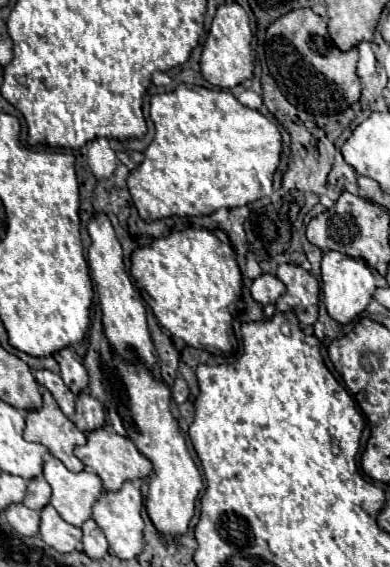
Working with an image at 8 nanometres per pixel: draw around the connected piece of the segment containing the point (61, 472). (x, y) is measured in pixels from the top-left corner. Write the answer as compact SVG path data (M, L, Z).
M47 454L47 460L43 462L43 476L51 486L49 504L65 522L81 526L91 518L91 506L103 492L101 478L95 472L69 472L57 458Z

